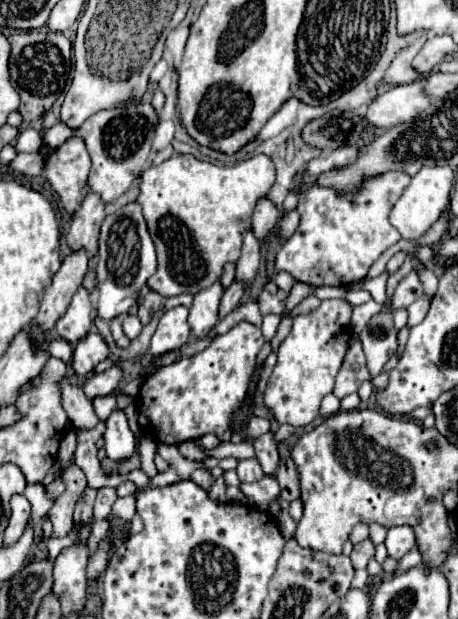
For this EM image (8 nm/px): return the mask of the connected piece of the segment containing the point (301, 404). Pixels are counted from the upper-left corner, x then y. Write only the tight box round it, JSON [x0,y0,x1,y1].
[264,300,352,426]

